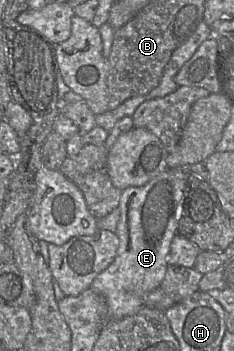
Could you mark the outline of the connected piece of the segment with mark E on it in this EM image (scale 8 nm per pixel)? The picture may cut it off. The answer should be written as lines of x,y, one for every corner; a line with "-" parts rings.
167,169
142,187
122,190
116,229
120,240
117,254
90,287
105,298
108,319
119,320
136,314
145,306
145,296
160,287
168,267
170,244
178,229
187,170

